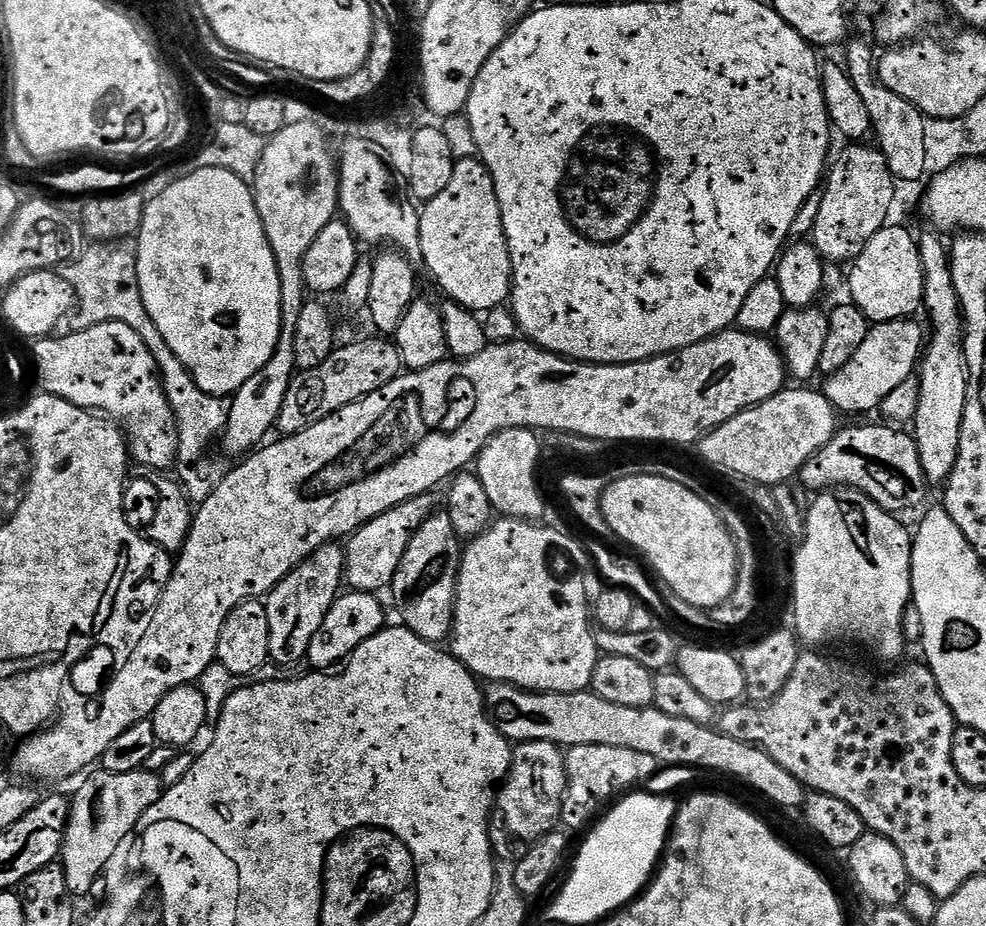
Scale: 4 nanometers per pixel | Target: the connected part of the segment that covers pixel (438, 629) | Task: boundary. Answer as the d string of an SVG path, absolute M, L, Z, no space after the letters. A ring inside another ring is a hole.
M437 510L416 531L390 585L390 592L400 603L403 627L437 646L443 645L452 634L461 559L462 538L454 530L454 522L450 522L447 511Z

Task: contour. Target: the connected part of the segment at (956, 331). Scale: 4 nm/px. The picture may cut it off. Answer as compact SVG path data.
M928 230L928 233L923 237L919 237L918 243L920 246L920 257L922 258L922 266L924 267L924 303L923 307L928 308L928 320L932 323L932 332L930 328L930 335L926 340L926 347L922 352L922 363L918 368L918 379L920 382L920 401L918 402L918 410L916 411L916 419L914 421L914 439L916 445L918 446L918 454L920 455L920 461L922 462L922 470L926 474L929 485L936 486L936 484L943 485L949 475L951 475L954 470L954 464L958 462L958 452L960 450L960 439L962 438L962 422L964 421L964 415L966 414L966 406L968 405L970 399L970 393L968 390L968 355L964 349L964 330L966 327L966 321L962 315L962 309L960 306L960 299L956 293L956 287L954 286L954 278L952 277L952 266L950 263L950 248L947 243L943 244L936 236L937 233L932 230Z

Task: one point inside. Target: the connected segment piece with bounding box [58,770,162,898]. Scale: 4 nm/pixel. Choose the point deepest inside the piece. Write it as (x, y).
(108, 807)

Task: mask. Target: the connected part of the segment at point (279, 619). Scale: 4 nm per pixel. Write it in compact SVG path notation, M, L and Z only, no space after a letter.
M340 542L324 544L314 554L310 554L274 590L268 593L264 609L270 622L271 663L283 666L295 666L300 660L308 658L310 642L314 642L314 634L322 622L326 622L326 614L330 614L330 606L342 595L346 584L344 567L348 553Z

